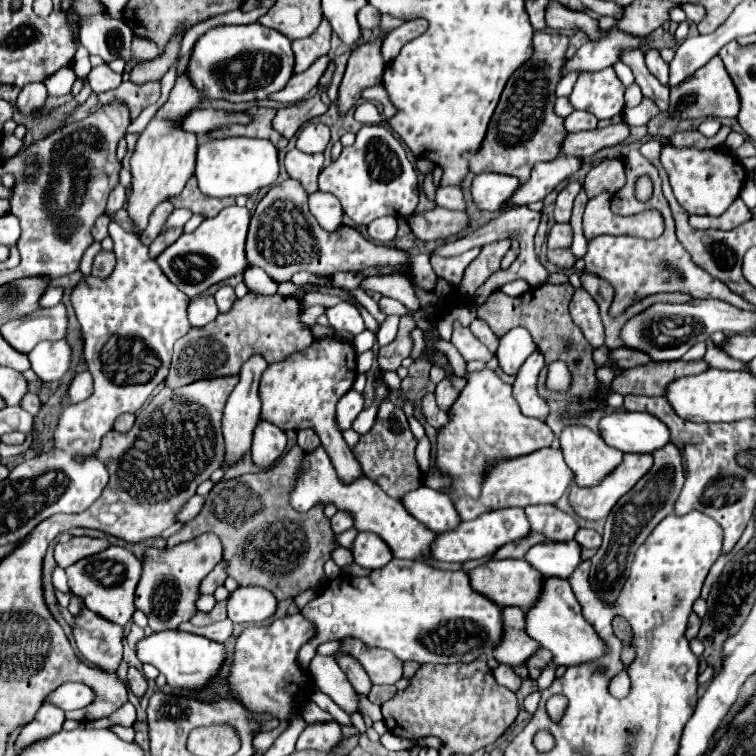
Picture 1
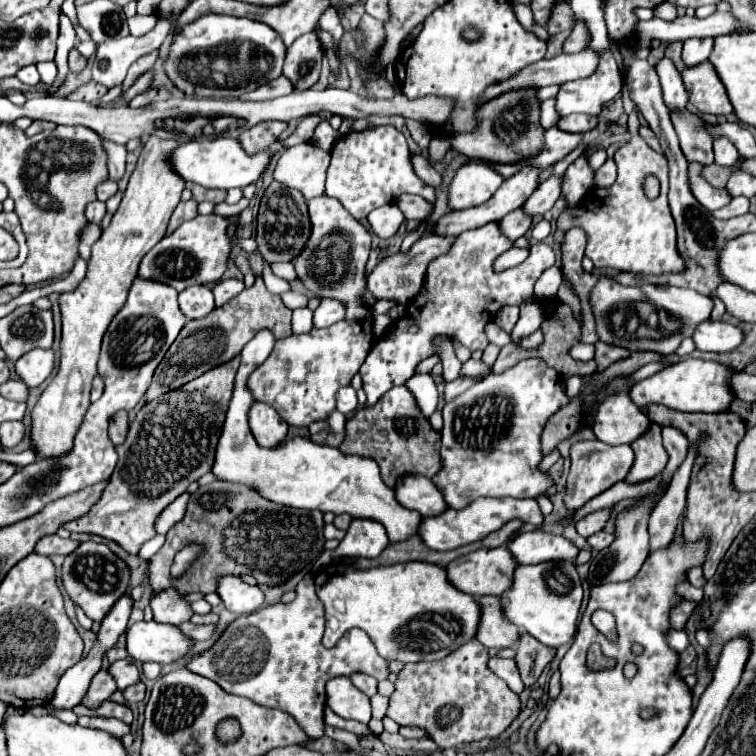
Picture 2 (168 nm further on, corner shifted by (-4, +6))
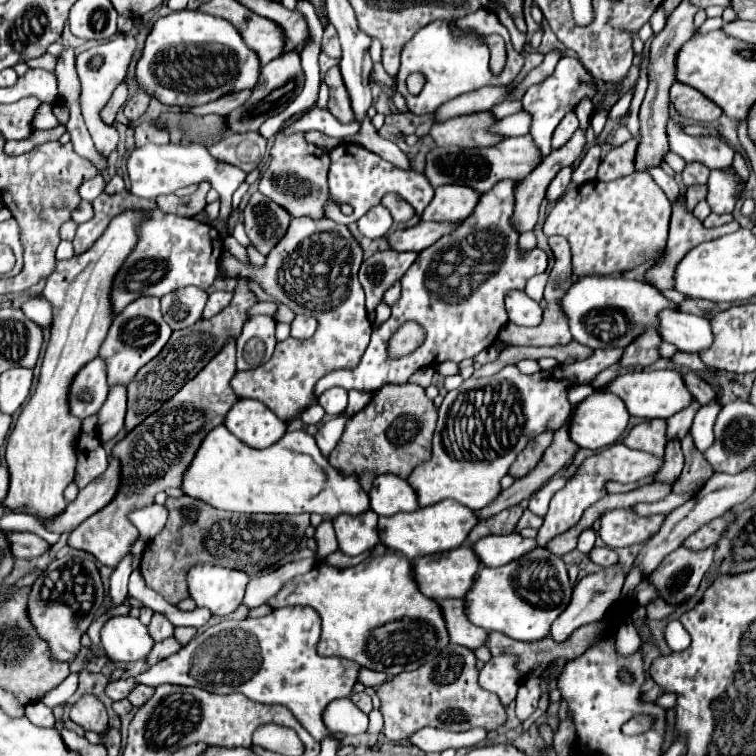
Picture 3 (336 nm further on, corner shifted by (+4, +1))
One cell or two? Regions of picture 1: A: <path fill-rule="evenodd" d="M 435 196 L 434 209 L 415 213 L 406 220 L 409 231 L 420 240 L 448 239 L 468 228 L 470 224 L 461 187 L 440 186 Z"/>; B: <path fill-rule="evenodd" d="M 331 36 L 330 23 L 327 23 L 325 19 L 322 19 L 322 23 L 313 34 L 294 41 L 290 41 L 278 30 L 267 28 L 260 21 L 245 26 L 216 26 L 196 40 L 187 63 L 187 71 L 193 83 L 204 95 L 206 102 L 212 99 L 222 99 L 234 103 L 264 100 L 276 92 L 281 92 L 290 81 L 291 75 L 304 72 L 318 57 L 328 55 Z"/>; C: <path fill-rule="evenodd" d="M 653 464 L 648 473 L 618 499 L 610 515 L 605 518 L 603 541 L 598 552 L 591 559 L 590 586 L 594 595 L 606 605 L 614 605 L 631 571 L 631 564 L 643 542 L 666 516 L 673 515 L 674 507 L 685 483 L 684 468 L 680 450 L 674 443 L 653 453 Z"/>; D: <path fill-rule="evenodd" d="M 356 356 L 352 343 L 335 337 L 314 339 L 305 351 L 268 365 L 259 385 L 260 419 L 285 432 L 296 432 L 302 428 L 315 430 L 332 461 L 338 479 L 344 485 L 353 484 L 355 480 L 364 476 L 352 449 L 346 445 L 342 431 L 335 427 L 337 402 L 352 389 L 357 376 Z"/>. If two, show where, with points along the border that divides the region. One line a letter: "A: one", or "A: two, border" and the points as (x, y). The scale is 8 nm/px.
A: two, border (436, 205), (450, 209), (464, 212)
B: two, border (292, 41), (290, 45), (294, 57), (294, 72)
C: one
D: one

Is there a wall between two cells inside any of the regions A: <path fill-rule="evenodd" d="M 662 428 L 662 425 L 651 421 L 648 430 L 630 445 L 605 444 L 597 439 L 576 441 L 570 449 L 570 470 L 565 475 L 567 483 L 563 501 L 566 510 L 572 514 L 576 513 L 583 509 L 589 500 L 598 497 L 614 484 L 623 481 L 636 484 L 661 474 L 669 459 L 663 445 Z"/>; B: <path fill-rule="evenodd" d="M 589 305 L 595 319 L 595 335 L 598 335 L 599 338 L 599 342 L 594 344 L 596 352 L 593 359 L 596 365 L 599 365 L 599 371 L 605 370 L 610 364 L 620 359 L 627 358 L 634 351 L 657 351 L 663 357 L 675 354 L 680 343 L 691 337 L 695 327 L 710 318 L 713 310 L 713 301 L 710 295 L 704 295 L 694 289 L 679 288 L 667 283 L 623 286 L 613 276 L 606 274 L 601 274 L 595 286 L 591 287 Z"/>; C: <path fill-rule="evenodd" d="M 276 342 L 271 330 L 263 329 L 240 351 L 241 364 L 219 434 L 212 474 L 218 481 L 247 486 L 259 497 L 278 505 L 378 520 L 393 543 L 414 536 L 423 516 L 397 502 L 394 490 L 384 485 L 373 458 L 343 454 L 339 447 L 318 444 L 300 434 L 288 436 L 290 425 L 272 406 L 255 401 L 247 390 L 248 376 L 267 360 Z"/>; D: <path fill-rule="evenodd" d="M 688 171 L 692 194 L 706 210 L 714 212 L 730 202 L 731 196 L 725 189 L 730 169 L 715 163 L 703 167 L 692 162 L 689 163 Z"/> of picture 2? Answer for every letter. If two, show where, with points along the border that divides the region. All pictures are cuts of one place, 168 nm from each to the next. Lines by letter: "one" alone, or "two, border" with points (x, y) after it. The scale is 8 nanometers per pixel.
A: two, border (629, 445), (633, 451), (634, 459), (624, 478), (625, 480)
B: two, border (599, 342), (618, 345), (630, 352)
C: two, border (254, 400), (247, 412), (247, 423), (255, 441), (262, 446), (273, 447), (288, 436)
D: two, border (702, 166), (700, 174), (713, 187), (724, 189)

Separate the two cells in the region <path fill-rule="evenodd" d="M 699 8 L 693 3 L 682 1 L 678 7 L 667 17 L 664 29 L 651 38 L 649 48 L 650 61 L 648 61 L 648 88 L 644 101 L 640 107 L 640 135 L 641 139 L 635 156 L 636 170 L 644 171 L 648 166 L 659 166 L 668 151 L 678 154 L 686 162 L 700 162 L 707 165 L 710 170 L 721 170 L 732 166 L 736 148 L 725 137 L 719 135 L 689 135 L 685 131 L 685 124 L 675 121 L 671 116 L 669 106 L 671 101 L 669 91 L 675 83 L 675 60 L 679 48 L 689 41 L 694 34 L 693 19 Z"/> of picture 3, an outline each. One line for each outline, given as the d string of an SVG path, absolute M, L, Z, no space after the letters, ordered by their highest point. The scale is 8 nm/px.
M682 1L671 12L670 17L667 17L664 29L651 38L652 43L647 52L650 55L647 66L648 88L639 109L641 139L635 156L635 166L638 171L644 171L648 166L659 166L665 154L669 151L666 127L671 116L669 91L672 84L675 83L675 60L679 48L682 48L683 43L689 41L694 34L693 19L697 11L699 11L699 8L696 5Z
M670 116L667 122L669 151L678 154L686 162L700 162L710 170L732 166L736 148L719 135L689 135L685 124Z

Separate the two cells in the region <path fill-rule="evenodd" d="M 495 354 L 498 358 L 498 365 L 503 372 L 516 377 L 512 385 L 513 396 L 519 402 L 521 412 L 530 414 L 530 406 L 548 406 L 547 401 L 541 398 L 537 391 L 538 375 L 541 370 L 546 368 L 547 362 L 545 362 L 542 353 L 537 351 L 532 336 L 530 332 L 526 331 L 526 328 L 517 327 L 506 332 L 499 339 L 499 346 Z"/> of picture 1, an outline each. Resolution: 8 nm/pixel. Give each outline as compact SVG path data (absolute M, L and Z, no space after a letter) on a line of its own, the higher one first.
M517 327L506 332L499 339L499 346L495 354L503 372L516 377L520 367L535 351L537 351L537 347L535 347L530 332L526 331L524 327Z
M535 351L520 367L516 380L513 382L513 396L519 402L521 412L530 414L530 406L548 406L544 398L537 391L538 375L545 369L547 362L539 351Z

